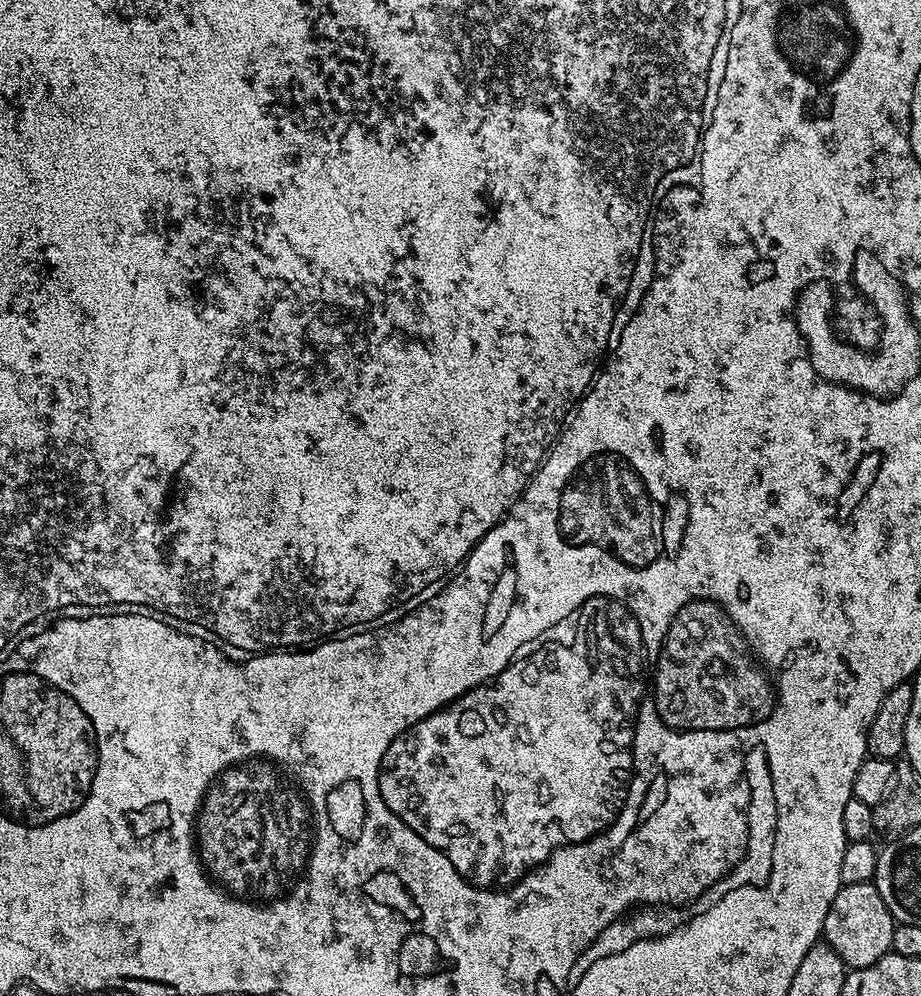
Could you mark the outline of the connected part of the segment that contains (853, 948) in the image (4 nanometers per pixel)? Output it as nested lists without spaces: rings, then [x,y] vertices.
[[[875,883],[845,884],[838,890],[834,902],[830,902],[822,940],[835,950],[849,969],[865,968],[892,951],[896,925],[897,921],[892,919],[886,902],[882,902],[882,894],[878,894]]]

